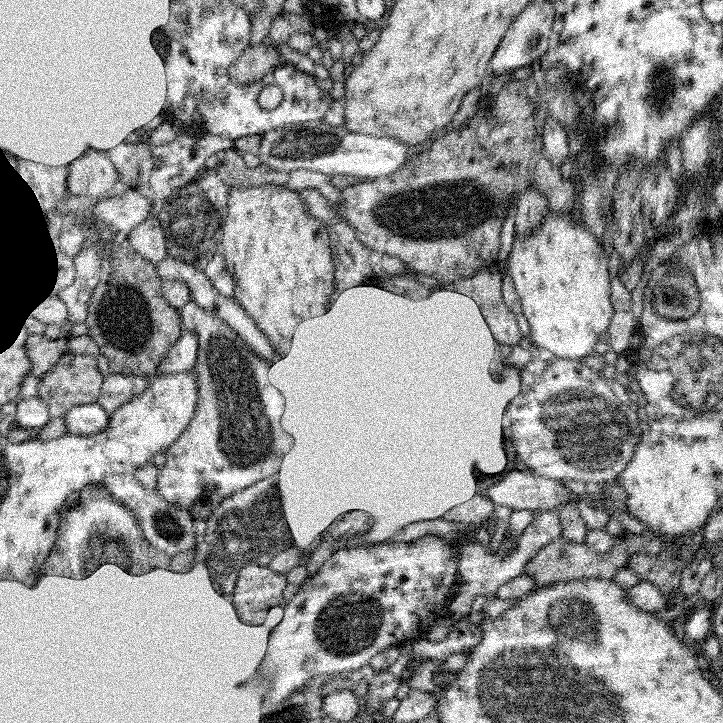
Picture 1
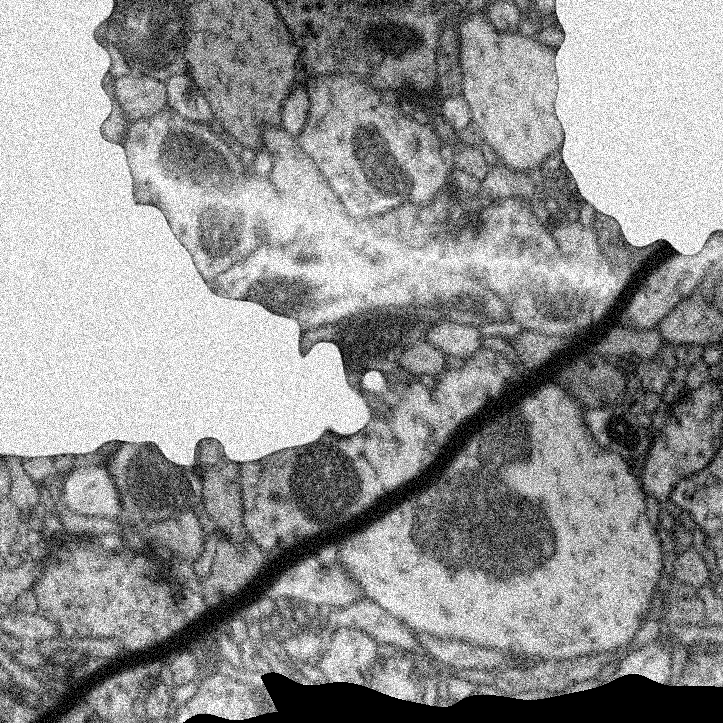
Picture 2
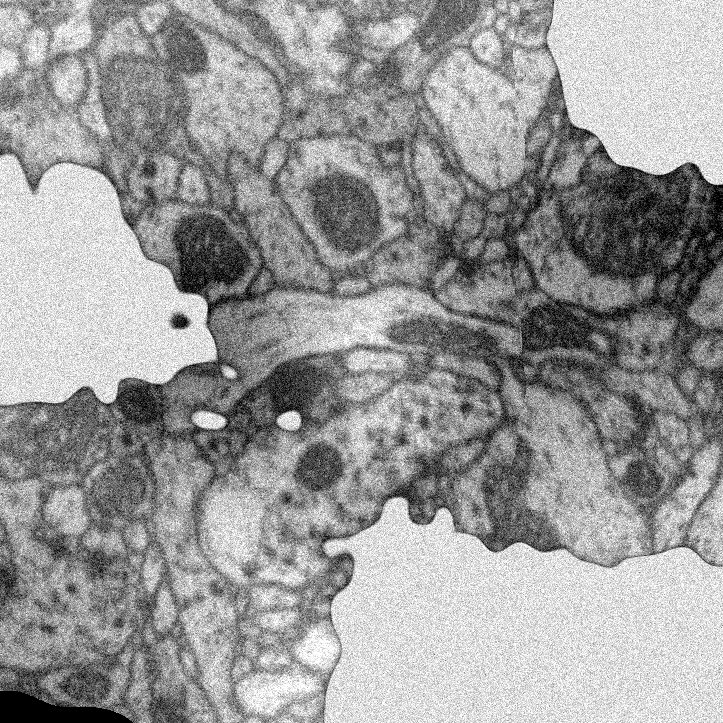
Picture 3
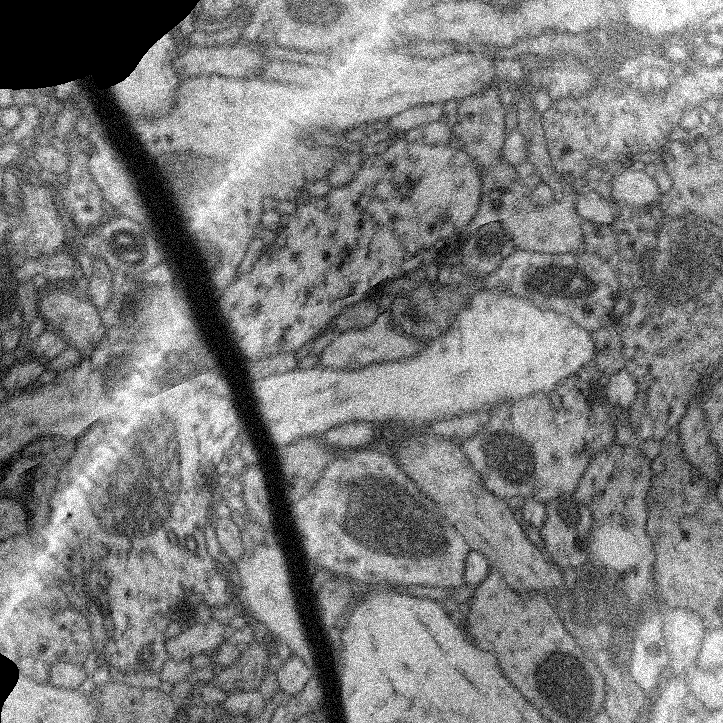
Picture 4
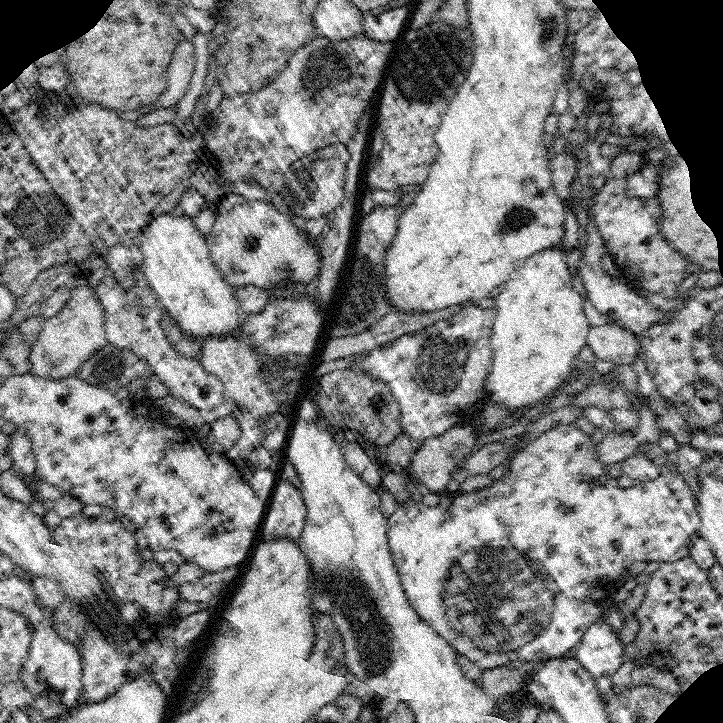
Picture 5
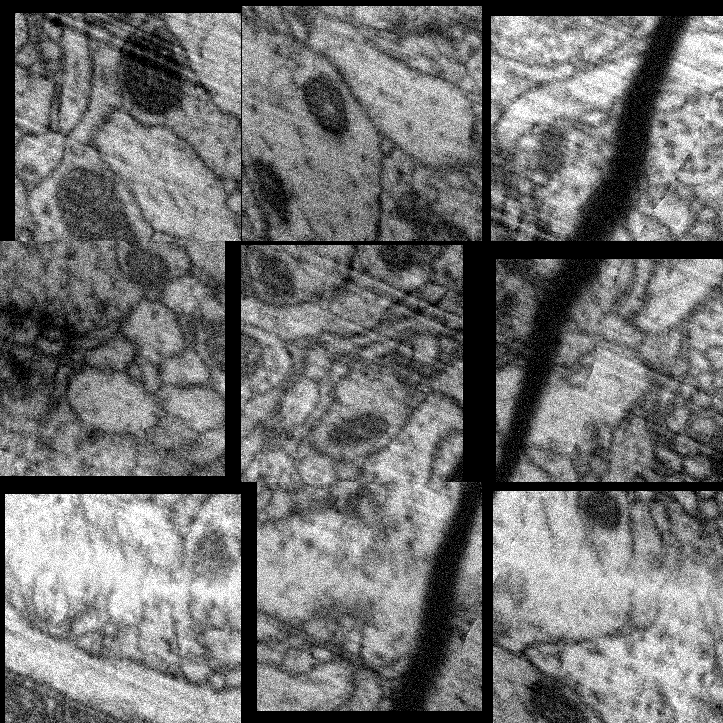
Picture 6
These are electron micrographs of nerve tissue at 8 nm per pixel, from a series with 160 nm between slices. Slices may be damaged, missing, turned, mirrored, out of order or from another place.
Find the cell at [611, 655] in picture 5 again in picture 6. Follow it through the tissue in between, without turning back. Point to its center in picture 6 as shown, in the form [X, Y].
[674, 212]

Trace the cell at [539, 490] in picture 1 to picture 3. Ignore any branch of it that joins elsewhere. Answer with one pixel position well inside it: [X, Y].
[362, 360]

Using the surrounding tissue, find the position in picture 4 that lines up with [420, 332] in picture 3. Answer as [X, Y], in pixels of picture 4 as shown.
[269, 389]

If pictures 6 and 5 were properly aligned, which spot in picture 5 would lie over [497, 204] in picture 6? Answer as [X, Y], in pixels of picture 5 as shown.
[509, 394]

